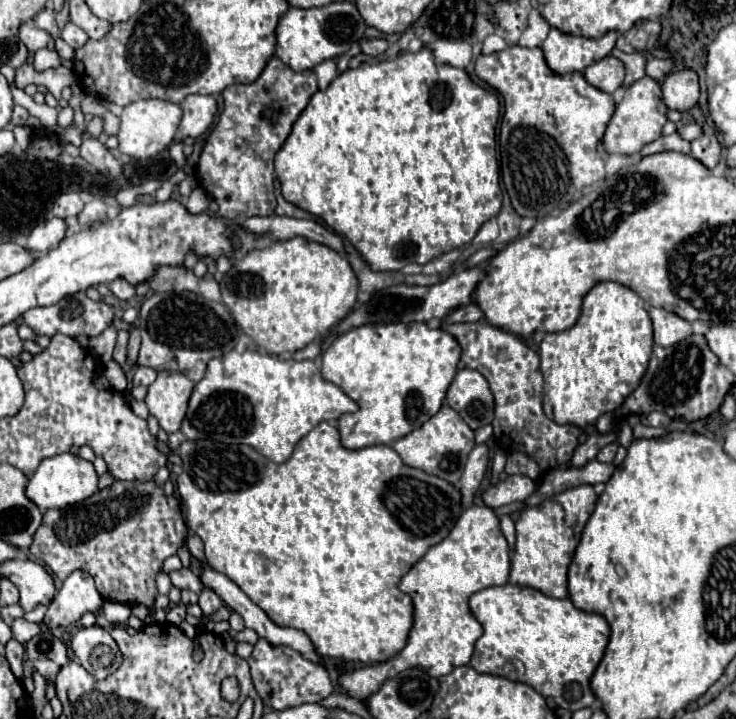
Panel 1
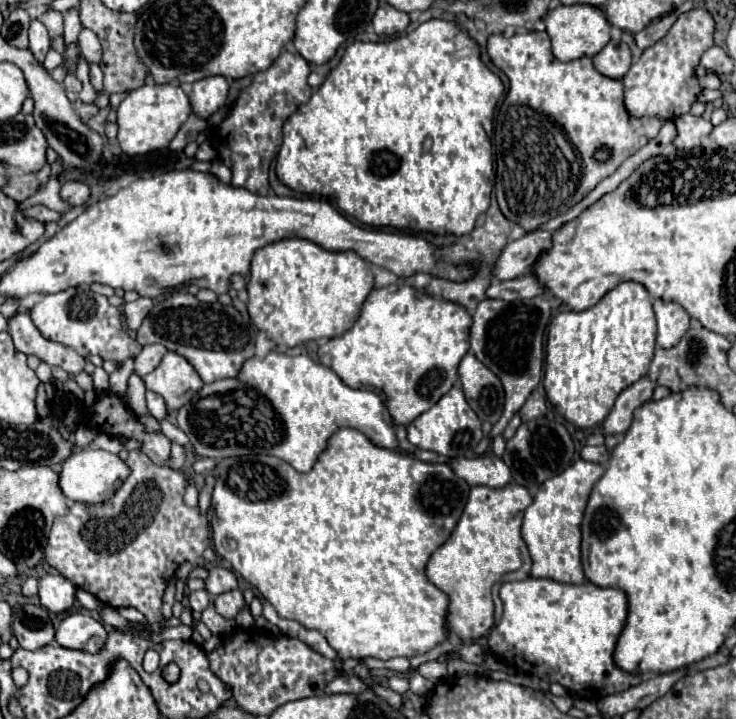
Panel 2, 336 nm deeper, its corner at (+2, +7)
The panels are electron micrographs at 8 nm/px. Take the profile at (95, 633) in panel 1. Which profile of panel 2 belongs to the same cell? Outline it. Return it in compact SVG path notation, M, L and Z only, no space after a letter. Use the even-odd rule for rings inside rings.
M84 614L66 616L56 630L56 642L60 646L72 650L84 650L90 654L98 654L104 648L106 636L108 634L104 626L92 616Z

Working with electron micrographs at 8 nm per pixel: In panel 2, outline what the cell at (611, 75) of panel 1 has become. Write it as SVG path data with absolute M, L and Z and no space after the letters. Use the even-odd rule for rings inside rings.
M610 40L592 60L594 60L594 68L600 74L604 74L608 78L616 78L616 80L620 80L632 64L630 48L622 40L618 40L618 42Z

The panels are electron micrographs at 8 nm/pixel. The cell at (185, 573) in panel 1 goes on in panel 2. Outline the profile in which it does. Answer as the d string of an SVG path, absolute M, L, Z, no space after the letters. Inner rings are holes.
M210 566L208 568L208 578L204 582L206 582L208 594L212 594L212 596L218 596L222 592L234 590L238 586L236 576L230 570L220 568L220 566Z

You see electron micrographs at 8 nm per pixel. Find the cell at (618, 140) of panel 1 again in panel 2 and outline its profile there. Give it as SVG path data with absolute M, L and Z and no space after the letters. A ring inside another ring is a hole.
M692 10L682 14L670 32L658 40L654 46L644 50L644 54L634 62L628 74L622 78L624 84L624 106L630 116L644 118L656 116L662 122L676 120L682 114L688 114L696 94L700 92L700 84L696 80L696 64L700 56L714 44L714 20L706 10Z

